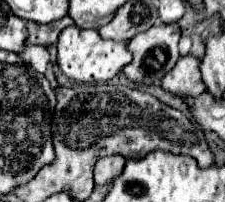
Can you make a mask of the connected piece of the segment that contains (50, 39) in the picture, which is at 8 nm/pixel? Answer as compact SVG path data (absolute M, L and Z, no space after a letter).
M64 16L56 22L50 22L50 24L36 24L36 22L26 22L26 28L28 28L28 46L36 44L36 46L50 46L50 44L56 44L60 32L70 26L70 16Z

